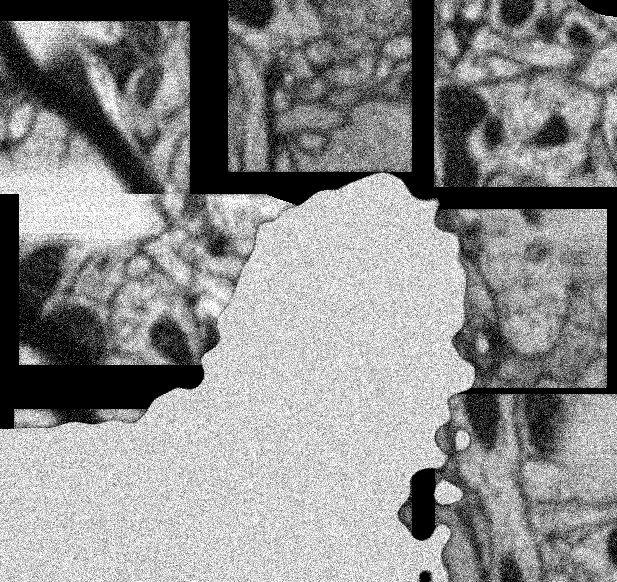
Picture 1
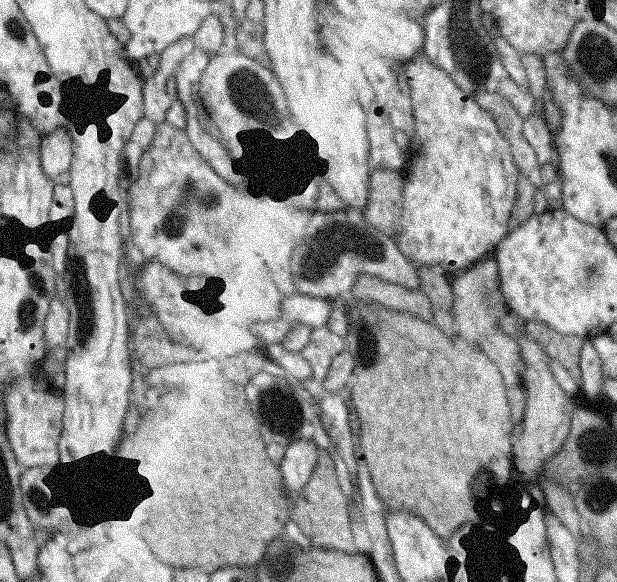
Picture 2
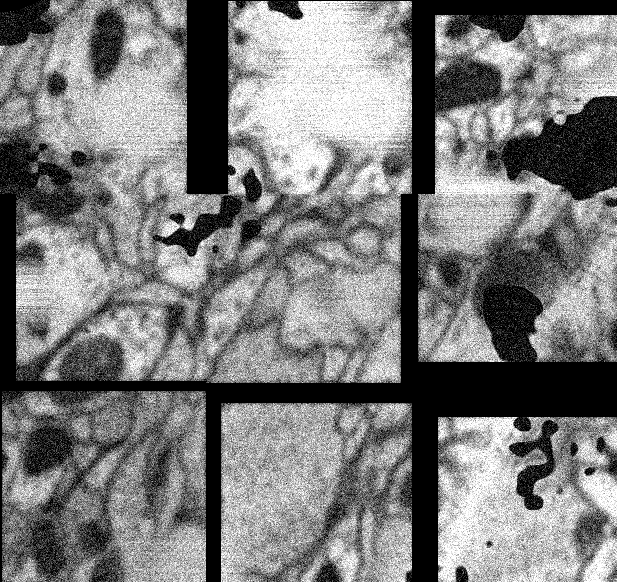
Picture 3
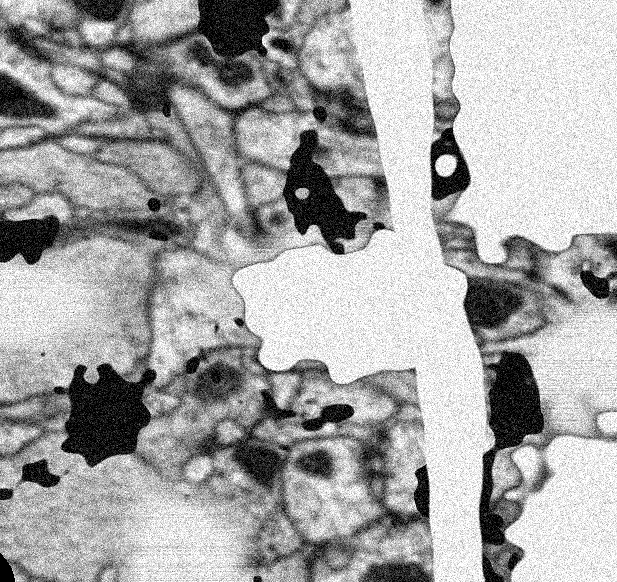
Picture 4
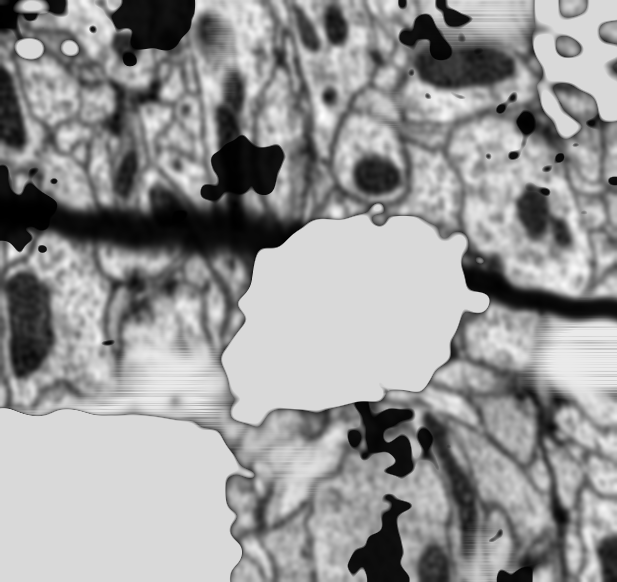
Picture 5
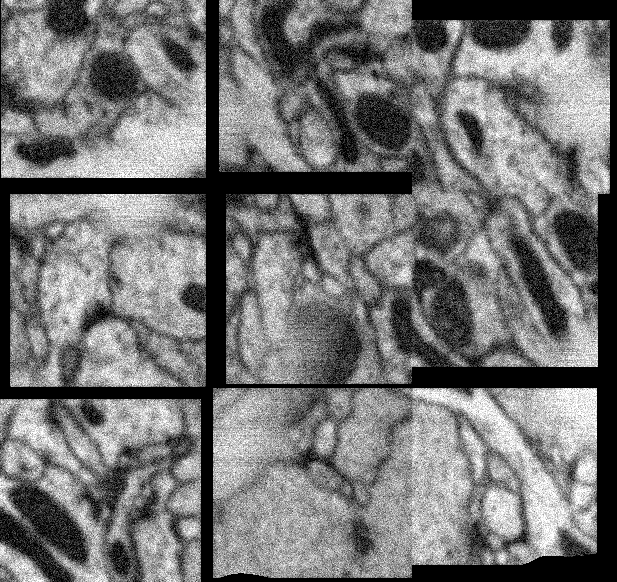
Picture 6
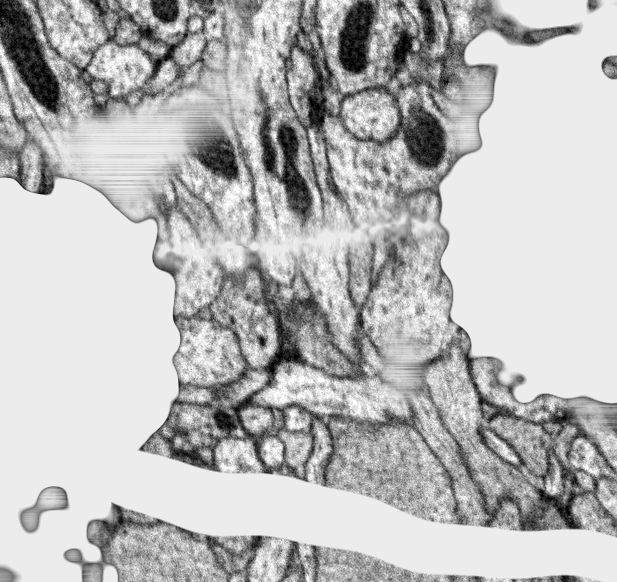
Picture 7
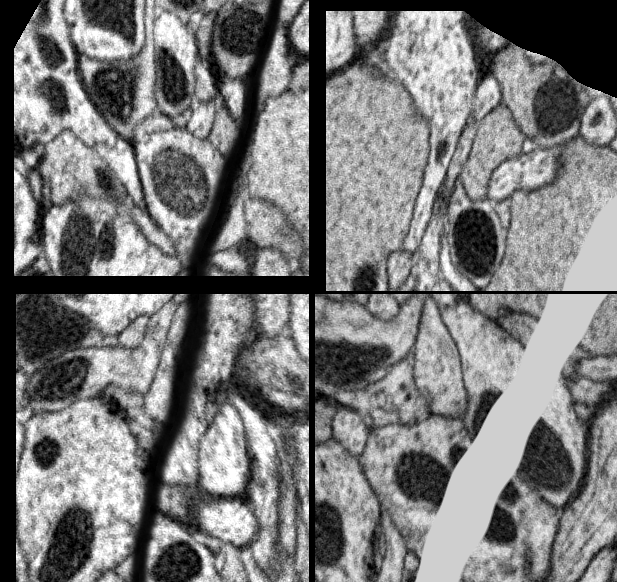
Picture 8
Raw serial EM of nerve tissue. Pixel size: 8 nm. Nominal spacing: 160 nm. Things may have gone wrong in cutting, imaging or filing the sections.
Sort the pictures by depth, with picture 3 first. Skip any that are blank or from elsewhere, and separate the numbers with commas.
3, 8, 2, 7, 5, 4, 1, 6

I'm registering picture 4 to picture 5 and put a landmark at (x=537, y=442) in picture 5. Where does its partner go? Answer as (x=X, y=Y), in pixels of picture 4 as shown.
(x=139, y=135)

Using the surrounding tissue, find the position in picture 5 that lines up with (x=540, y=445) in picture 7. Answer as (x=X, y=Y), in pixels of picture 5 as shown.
(x=525, y=411)

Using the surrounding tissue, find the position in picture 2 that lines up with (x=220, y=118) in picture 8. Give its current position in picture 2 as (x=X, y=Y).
(x=580, y=358)

